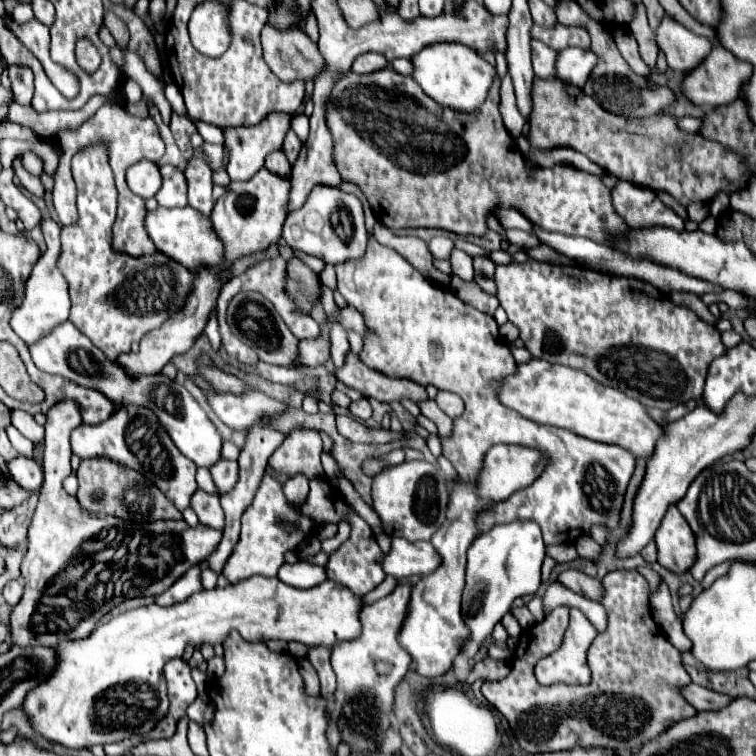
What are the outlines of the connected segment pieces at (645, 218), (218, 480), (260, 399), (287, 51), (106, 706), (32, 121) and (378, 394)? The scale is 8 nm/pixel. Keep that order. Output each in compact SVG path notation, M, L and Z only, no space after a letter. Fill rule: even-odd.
M618 181L618 185L612 191L614 209L624 217L624 221L632 227L638 225L638 229L650 229L650 227L670 227L670 229L684 229L684 221L666 207L652 189L638 187L628 181Z
M222 459L222 461L218 461L218 465L212 465L210 471L212 471L214 483L216 483L220 495L234 489L234 485L238 481L238 463L236 461Z
M204 391L204 395L212 411L218 415L218 419L236 431L246 429L260 417L278 417L286 411L284 403L274 401L262 391L244 393L242 397L218 395L218 393L208 393L208 391Z
M266 23L262 29L264 59L270 69L286 83L294 79L314 79L322 67L322 55L302 27L274 29Z
M254 575L238 581L236 585L228 585L224 589L216 587L210 591L198 591L190 595L182 603L174 603L170 607L160 607L156 603L146 607L136 607L124 611L110 619L104 625L98 625L86 639L78 641L60 641L56 647L58 663L50 671L50 677L36 685L26 693L22 709L28 717L30 727L48 741L60 743L68 749L90 749L92 745L116 743L132 735L146 735L154 725L168 713L170 699L166 693L166 677L164 665L170 659L184 657L186 649L200 649L202 645L222 645L232 631L238 631L240 637L248 643L264 643L270 639L284 641L300 641L304 645L322 645L332 649L332 645L340 641L348 641L358 637L360 621L358 613L362 609L362 601L350 589L340 583L324 581L310 589L296 589L282 583L278 577L262 577ZM126 687L132 687L128 693Z
M94 95L82 109L78 111L48 111L42 114L37 114L32 107L24 107L18 103L12 103L8 115L4 121L8 123L22 123L32 129L36 134L39 134L46 139L51 139L64 129L76 129L80 127L84 121L88 121L100 107L110 105L112 99L104 97L104 95Z
M348 353L346 365L340 371L336 371L336 377L344 385L382 403L392 403L392 401L402 401L402 399L410 399L414 403L428 401L426 387L410 379L386 377L384 373L366 367L354 353Z

